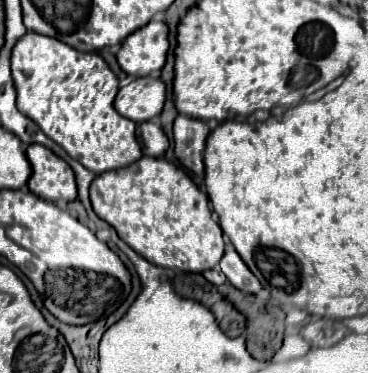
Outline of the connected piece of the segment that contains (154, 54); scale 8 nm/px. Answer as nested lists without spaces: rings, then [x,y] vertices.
[[[152,20],[144,28],[138,28],[128,36],[116,60],[120,68],[130,76],[148,76],[154,70],[160,70],[166,62],[168,52],[168,26],[160,20]]]

